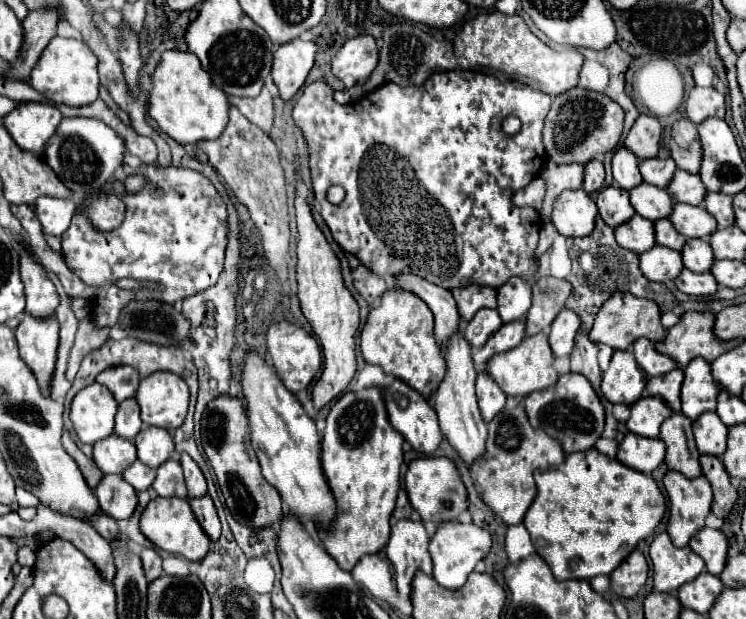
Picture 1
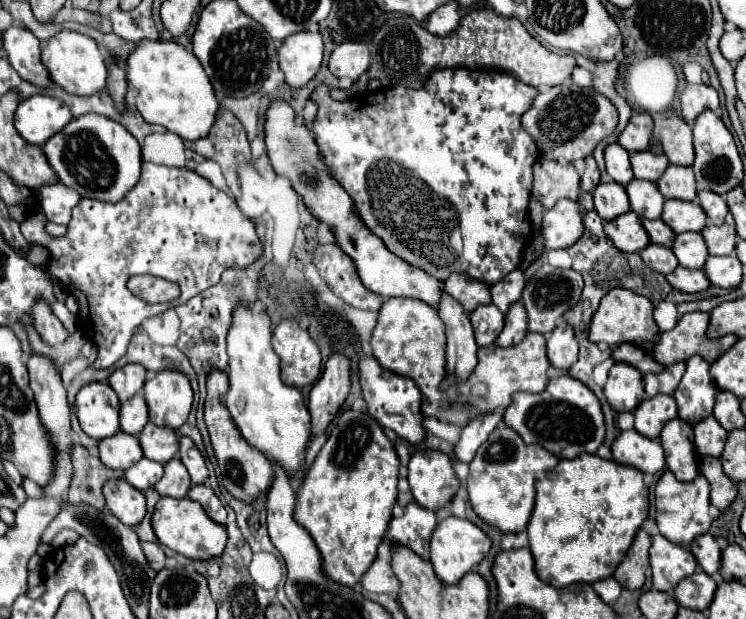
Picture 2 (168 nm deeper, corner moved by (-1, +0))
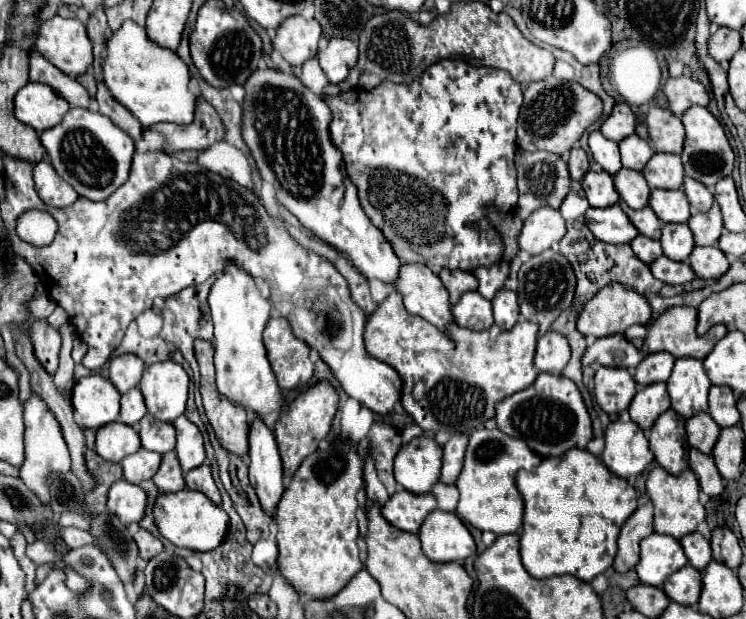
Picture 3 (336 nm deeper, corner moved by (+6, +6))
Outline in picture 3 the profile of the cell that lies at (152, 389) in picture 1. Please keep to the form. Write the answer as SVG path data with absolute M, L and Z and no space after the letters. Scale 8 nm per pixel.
M175 361L153 363L145 369L139 389L145 405L155 419L173 423L185 411L189 393L189 375Z

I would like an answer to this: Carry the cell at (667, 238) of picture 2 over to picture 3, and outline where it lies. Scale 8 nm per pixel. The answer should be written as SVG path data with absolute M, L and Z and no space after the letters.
M619 201L619 205L623 207L623 211L627 213L629 221L639 229L641 235L647 235L651 239L659 239L661 237L661 227L663 225L661 225L661 221L657 219L657 215L653 213L651 207L643 207L643 209L635 211L635 209L627 207L623 201Z

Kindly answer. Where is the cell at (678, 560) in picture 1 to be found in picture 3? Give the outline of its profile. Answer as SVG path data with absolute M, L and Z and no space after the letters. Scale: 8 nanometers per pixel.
M651 533L641 541L641 561L635 571L641 583L659 587L673 571L679 571L685 565L687 559L683 547L675 537Z

